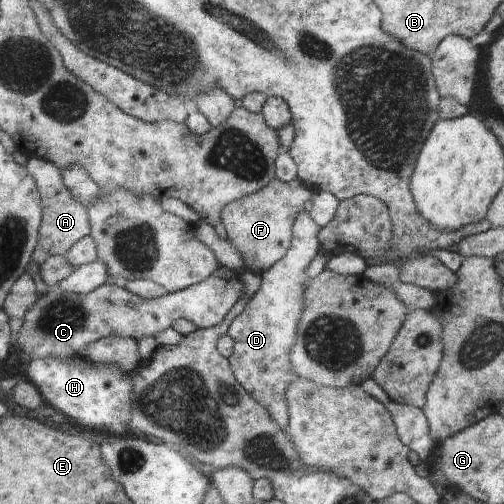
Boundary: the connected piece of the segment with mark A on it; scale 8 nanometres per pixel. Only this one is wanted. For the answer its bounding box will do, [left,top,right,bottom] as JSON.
[25,157,92,266]

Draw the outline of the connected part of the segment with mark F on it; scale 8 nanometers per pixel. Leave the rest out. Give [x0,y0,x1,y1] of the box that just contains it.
[221,177,314,275]

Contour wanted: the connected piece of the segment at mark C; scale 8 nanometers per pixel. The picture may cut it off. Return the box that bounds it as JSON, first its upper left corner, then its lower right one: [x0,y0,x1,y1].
[15,265,242,359]

